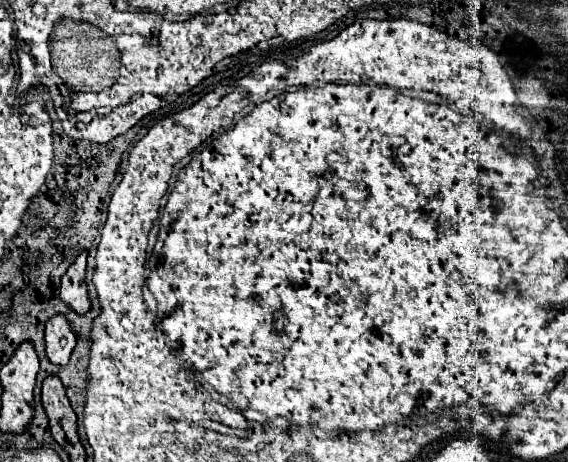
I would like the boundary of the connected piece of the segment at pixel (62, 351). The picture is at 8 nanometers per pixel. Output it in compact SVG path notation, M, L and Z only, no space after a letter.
M62 315L50 317L46 323L46 357L52 365L64 367L70 361L70 353L76 345L76 335L70 329L70 323Z

